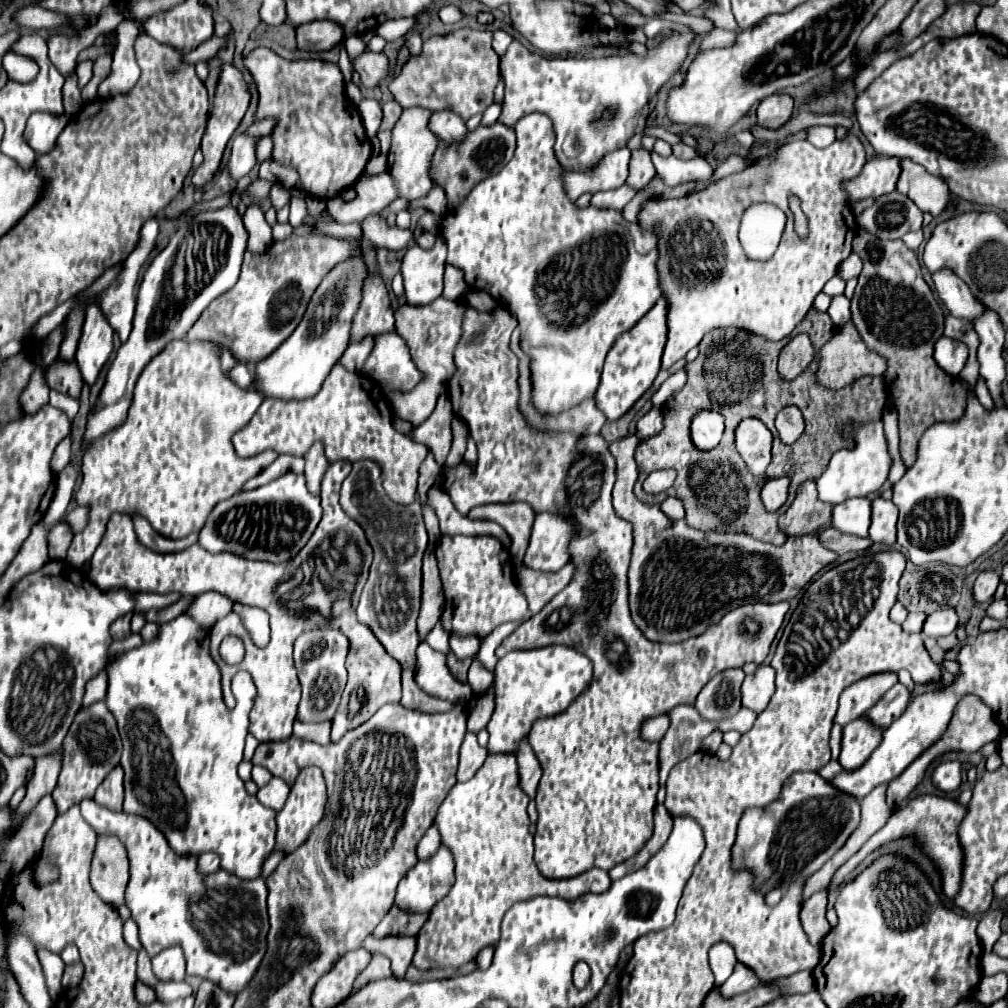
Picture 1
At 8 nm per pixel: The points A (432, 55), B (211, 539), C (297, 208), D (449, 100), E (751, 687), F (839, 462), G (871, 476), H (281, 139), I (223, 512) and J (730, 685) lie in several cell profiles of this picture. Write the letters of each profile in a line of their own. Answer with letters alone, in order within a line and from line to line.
A D
B I
C
E
F G
H
J

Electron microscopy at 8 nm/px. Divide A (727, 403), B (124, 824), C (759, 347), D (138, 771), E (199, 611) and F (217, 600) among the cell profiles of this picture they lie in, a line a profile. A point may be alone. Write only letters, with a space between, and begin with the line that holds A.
A C
B
D
E F

